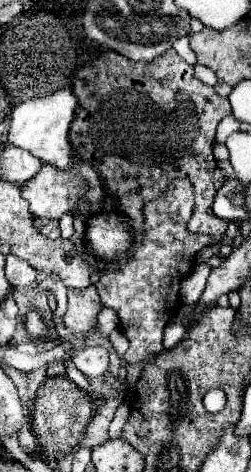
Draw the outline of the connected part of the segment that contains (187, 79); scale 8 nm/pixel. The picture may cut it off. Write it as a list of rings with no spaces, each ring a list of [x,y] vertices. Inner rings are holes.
[[[174,48],[166,50],[156,62],[130,62],[118,52],[106,50],[100,58],[84,66],[74,80],[74,88],[80,86],[86,92],[80,92],[80,110],[78,118],[74,118],[70,126],[70,144],[74,146],[78,158],[88,162],[98,176],[102,178],[106,190],[116,196],[128,194],[128,190],[138,190],[144,202],[158,198],[166,186],[176,178],[188,178],[196,190],[196,206],[192,220],[188,222],[190,232],[204,232],[212,236],[222,236],[228,228],[226,220],[220,220],[212,214],[210,206],[216,196],[216,188],[212,184],[212,174],[216,160],[212,156],[212,144],[218,122],[230,112],[228,98],[216,94],[214,88],[202,84],[194,78],[192,66],[186,64]]]

